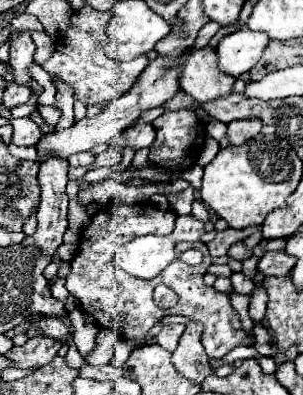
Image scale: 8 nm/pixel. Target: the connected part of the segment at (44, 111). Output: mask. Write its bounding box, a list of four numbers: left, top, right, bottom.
[38,104,60,126]

